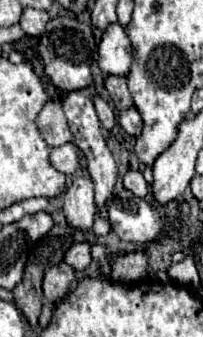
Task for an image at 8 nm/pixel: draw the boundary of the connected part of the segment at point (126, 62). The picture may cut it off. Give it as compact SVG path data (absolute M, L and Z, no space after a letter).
M114 22L110 24L98 46L98 66L106 76L126 76L132 64L132 44L124 28Z

